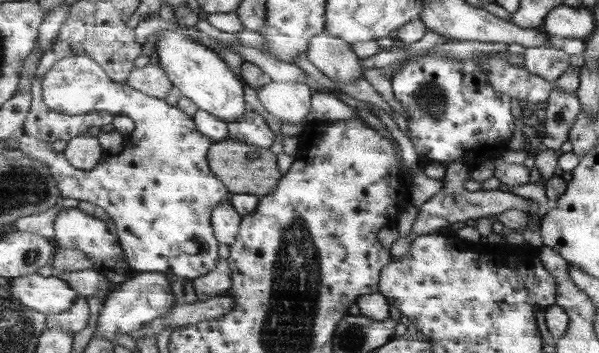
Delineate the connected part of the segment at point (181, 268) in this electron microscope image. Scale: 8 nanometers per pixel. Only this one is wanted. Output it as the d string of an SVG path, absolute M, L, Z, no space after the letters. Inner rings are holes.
M72 56L59 60L45 77L43 93L47 105L62 114L83 115L108 111L115 116L124 115L135 120L136 130L125 137L124 150L118 154L107 153L100 165L92 171L74 168L65 154L52 150L52 146L38 146L38 138L19 137L19 150L48 166L52 177L56 179L62 198L90 202L106 210L117 227L117 237L131 269L142 273L168 273L176 275L180 280L191 282L216 270L220 258L220 241L215 235L212 215L232 193L222 180L212 173L208 163L208 151L214 142L198 131L195 120L178 106L170 106L164 100L152 98L126 82L116 82L102 66L87 56ZM184 242L198 242L196 254L184 252Z

